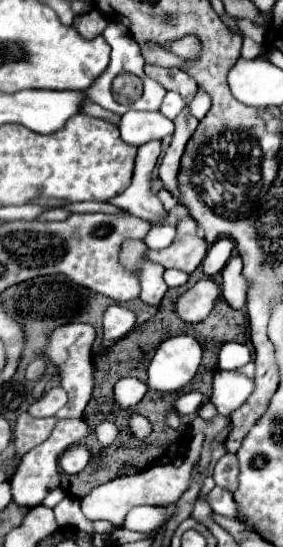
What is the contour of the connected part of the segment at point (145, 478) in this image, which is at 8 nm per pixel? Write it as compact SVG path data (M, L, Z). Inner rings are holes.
M203 434L195 435L190 440L187 454L185 454L185 458L183 458L183 462L179 466L172 463L157 464L153 468L149 468L149 470L139 472L139 474L121 476L121 478L115 478L115 480L107 482L107 484L101 484L101 486L93 488L85 498L81 498L83 514L93 522L95 520L107 520L113 526L123 526L127 512L131 508L135 508L135 506L167 506L167 504L177 502L181 498L181 494L189 488L191 480L193 480L193 466L199 460L203 440L205 440Z

